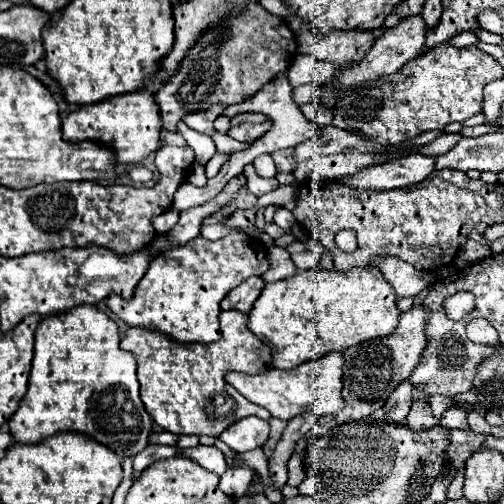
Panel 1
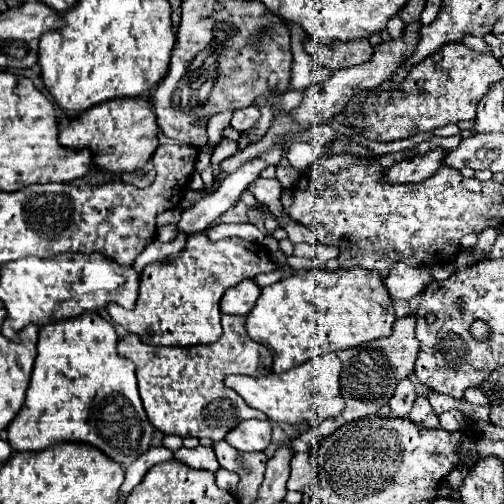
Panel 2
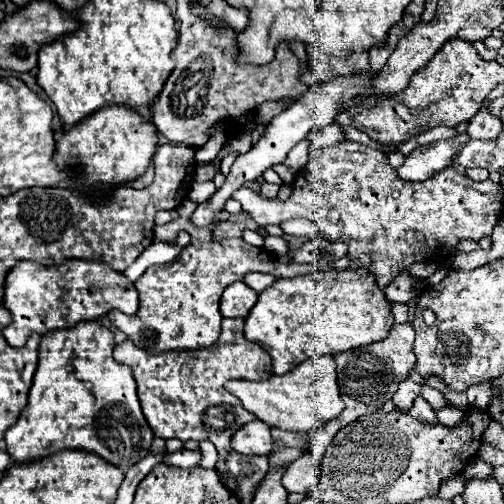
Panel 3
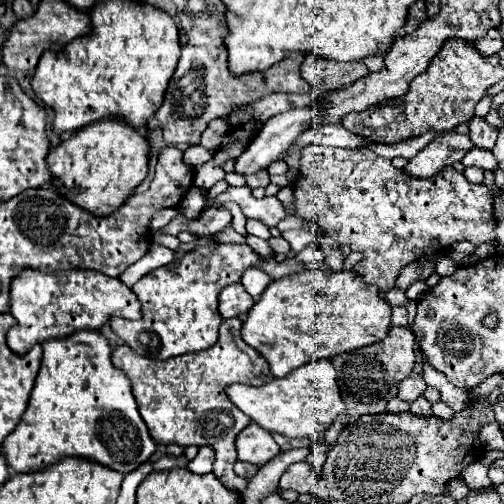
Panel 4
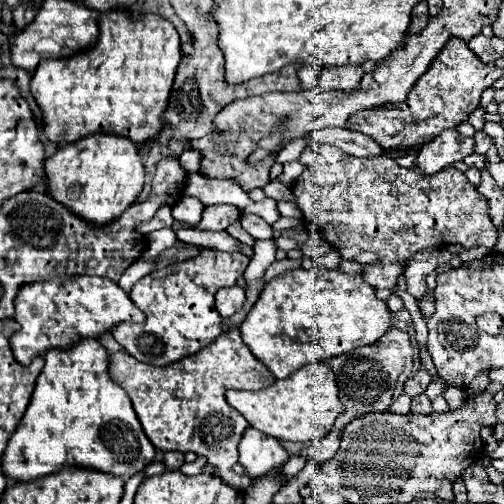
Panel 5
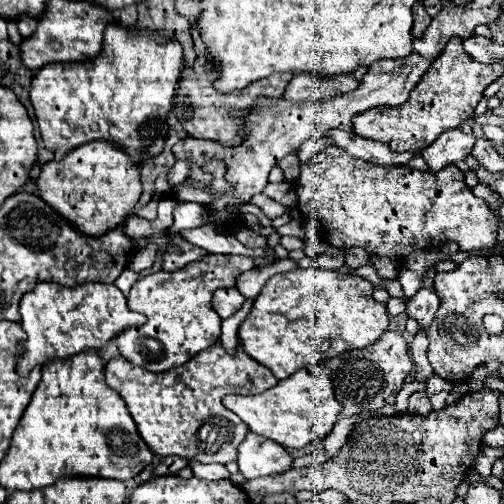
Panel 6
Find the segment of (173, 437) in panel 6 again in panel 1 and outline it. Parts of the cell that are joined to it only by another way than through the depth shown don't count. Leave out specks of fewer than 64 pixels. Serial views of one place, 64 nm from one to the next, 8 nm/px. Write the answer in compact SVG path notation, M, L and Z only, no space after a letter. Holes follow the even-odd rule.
M236 310L222 312L220 314L222 338L212 344L182 344L158 330L150 330L144 326L128 328L126 336L120 342L120 348L132 352L138 360L140 398L158 426L174 434L218 436L224 428L228 428L230 424L244 416L260 416L264 420L270 418L270 414L264 408L248 402L238 390L234 390L224 380L224 374L230 370L258 374L264 372L272 362L270 348L260 338L256 338L256 334L252 334L246 324L248 316L244 312Z

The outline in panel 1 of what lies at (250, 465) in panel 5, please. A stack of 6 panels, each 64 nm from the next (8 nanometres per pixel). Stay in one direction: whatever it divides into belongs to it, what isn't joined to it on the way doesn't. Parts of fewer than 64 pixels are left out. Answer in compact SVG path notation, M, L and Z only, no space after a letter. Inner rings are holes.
M248 416L248 418L234 422L230 428L226 428L218 436L218 440L222 440L234 452L248 452L248 450L264 446L268 432L270 432L268 422L256 416Z

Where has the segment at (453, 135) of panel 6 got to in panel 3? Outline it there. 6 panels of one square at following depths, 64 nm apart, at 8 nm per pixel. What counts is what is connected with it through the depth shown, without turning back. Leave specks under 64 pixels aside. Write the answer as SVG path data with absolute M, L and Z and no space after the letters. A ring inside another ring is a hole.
M458 134L452 140L440 140L426 146L416 148L406 162L396 170L400 180L408 182L422 182L438 174L442 168L446 168L452 162L452 156L458 152L460 144L468 142L468 134Z

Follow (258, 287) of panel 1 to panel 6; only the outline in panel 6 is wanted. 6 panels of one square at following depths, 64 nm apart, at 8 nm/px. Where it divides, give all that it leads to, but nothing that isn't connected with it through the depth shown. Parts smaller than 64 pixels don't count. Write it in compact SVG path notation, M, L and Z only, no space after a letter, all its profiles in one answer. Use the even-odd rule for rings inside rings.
M220 288L214 292L214 300L212 306L218 312L220 318L228 318L232 316L236 310L240 310L242 302L244 302L244 294L240 294L238 288Z

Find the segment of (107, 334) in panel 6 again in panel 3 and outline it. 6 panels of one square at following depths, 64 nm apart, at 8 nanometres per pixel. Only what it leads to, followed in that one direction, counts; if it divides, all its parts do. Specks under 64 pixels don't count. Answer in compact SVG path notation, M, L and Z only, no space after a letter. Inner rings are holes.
M70 258L66 260L66 270L42 266L34 260L20 260L18 266L6 274L2 304L12 312L12 324L2 330L4 338L14 348L20 348L32 332L46 334L48 330L68 328L82 320L100 318L112 308L134 314L138 310L138 290L122 272L116 272L98 260ZM60 280L66 284L58 284Z

